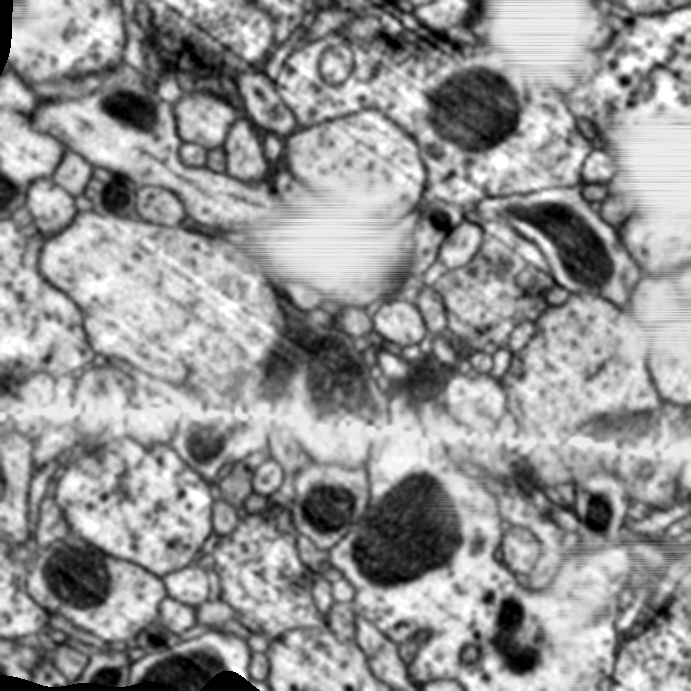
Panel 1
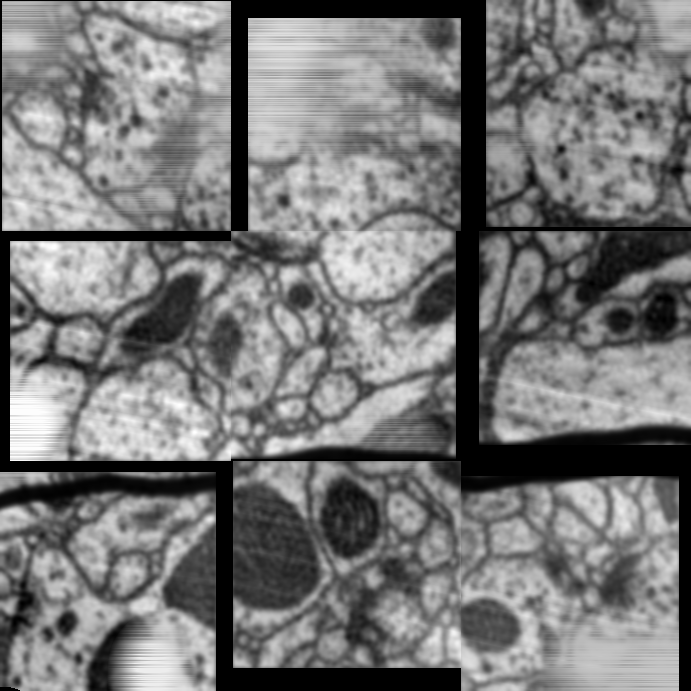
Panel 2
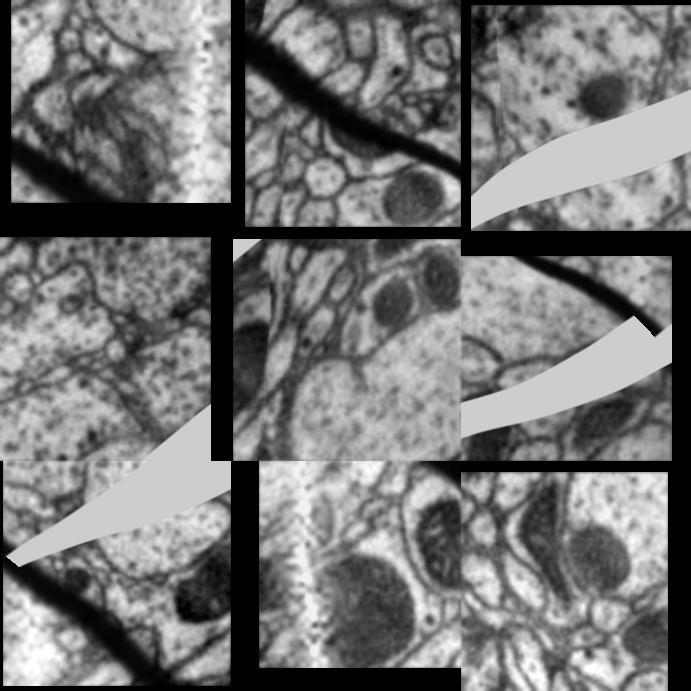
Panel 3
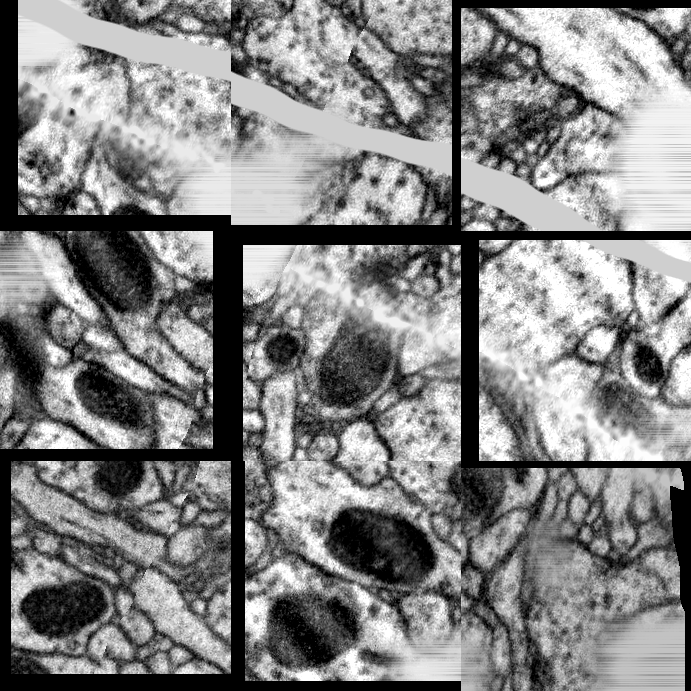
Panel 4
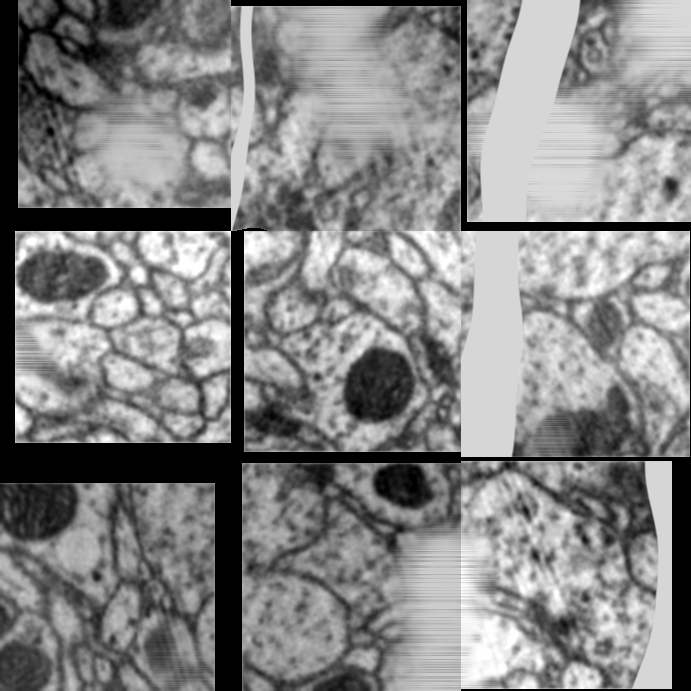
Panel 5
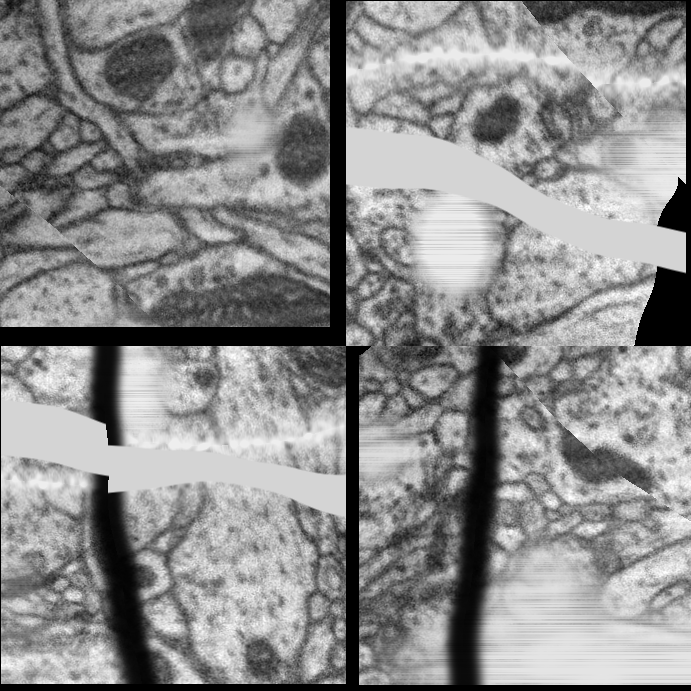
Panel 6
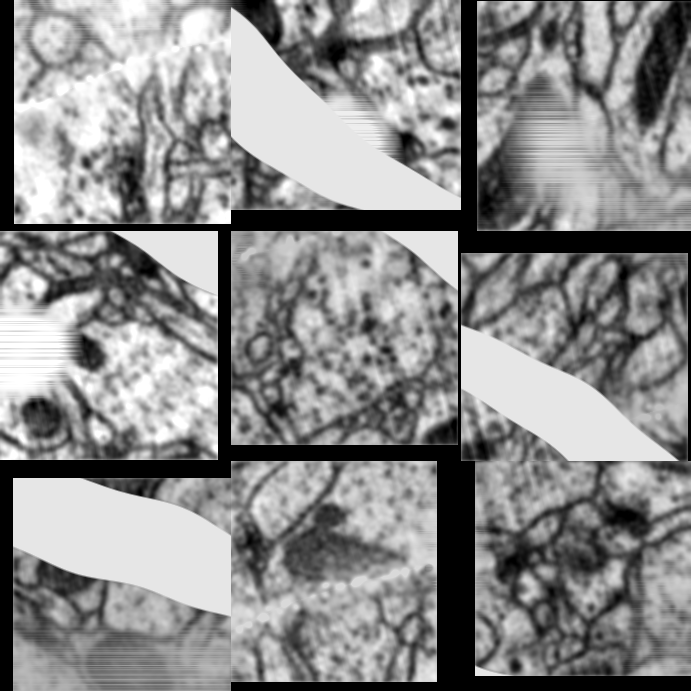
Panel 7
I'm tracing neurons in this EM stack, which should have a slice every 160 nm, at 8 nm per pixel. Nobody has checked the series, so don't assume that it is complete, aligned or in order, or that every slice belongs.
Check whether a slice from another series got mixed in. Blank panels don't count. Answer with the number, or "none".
none

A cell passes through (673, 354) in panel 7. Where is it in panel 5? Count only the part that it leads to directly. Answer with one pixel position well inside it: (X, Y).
(375, 285)

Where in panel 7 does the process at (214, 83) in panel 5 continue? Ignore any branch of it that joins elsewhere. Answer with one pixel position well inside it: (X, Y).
(54, 38)

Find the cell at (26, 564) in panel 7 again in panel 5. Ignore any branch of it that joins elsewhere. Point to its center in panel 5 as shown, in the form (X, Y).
(494, 14)

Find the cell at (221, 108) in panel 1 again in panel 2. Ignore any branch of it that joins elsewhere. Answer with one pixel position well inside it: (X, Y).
(560, 239)

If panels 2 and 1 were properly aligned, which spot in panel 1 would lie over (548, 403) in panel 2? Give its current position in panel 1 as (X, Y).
(201, 293)

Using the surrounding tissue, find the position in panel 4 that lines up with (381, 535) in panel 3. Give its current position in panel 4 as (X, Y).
(283, 551)

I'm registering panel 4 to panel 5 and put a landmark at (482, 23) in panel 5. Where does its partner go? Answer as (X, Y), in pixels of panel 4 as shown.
(412, 98)

